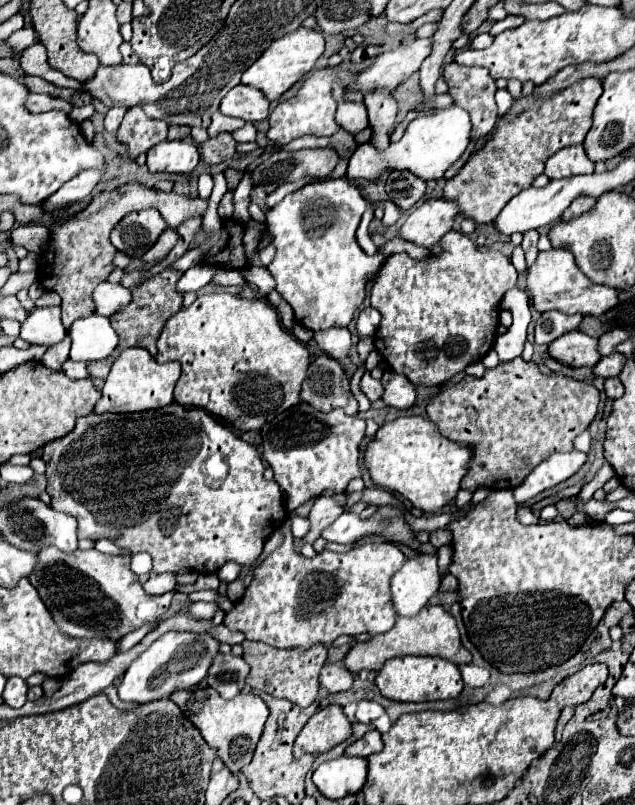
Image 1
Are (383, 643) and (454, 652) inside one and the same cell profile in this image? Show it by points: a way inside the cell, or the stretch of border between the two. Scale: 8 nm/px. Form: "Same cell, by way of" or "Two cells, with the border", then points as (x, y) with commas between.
Same cell, by way of (418, 644)

